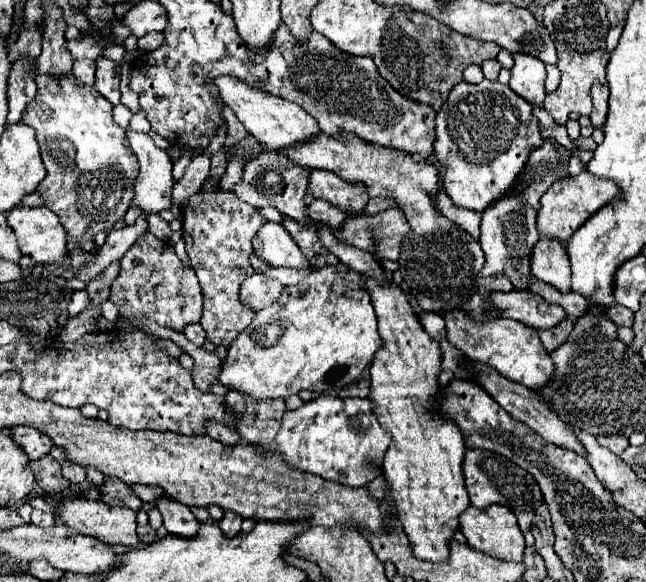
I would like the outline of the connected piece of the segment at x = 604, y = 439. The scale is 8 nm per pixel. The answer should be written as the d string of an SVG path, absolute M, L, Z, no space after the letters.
M600 435L598 443L616 455L622 455L622 451L628 447L628 437L624 437L624 435Z

